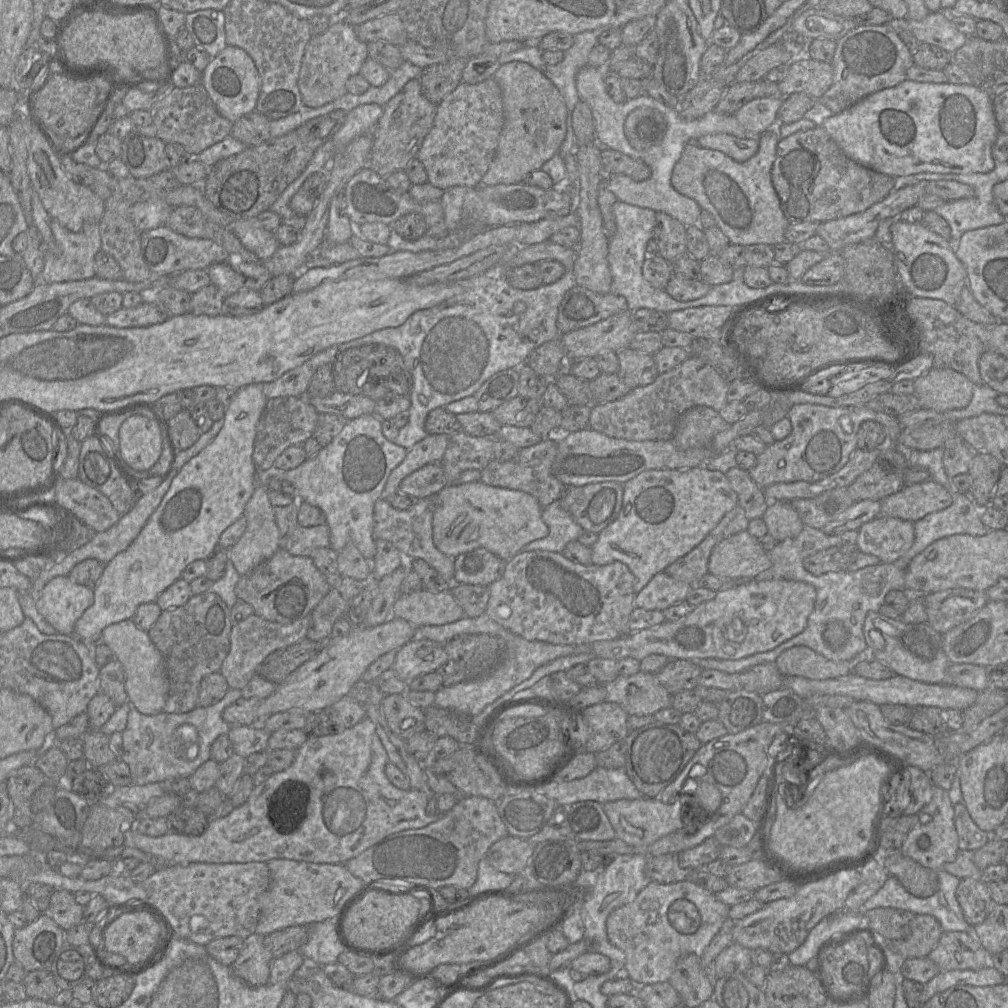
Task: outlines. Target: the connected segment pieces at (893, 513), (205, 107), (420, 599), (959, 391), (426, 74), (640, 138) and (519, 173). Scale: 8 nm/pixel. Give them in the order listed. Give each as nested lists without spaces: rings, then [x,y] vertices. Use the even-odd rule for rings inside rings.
[[[933,480],[905,485],[897,493],[881,501],[879,517],[893,517],[915,522],[927,514],[937,512],[952,504],[952,496]]]
[[[202,84],[190,87],[175,87],[157,101],[150,109],[156,137],[165,143],[181,144],[193,156],[231,135],[233,123],[217,111]]]
[[[426,589],[399,595],[393,605],[393,616],[406,620],[416,628],[425,625],[443,625],[465,617],[463,609],[450,591],[431,592]]]
[[[932,368],[916,378],[913,386],[921,408],[937,412],[965,408],[974,388],[965,375],[950,368]]]
[[[449,59],[423,69],[419,80],[426,98],[438,105],[462,82],[466,60]]]
[[[649,107],[633,110],[624,123],[625,136],[636,150],[644,150],[659,143],[666,129],[667,123],[663,115]]]
[[[514,61],[500,65],[493,77],[502,91],[504,125],[496,154],[481,183],[485,186],[522,183],[527,174],[541,169],[545,162],[558,153],[566,136],[566,104],[555,85],[543,73],[528,63]]]

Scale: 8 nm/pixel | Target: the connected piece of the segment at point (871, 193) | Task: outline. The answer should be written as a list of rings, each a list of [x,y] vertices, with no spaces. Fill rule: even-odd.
[[[818,126],[779,139],[771,180],[790,223],[826,222],[863,212],[895,187],[893,177],[846,157],[824,128]]]

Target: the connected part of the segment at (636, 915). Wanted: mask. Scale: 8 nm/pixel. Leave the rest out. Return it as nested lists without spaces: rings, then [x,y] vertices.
[[[689,880],[670,884],[650,882],[634,901],[610,913],[606,920],[607,936],[625,954],[623,974],[636,986],[666,982],[682,955],[703,954],[728,919],[730,907]]]

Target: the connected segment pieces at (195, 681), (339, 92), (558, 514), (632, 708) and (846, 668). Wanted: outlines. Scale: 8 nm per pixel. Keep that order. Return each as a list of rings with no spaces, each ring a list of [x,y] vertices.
[[[214,592],[193,595],[183,606],[164,610],[148,635],[163,655],[169,679],[165,713],[182,714],[198,707],[202,679],[218,672],[230,651],[231,608]]]
[[[334,19],[326,32],[310,39],[298,78],[304,105],[318,108],[348,93],[346,88],[348,79],[360,73],[363,63],[369,57],[367,43],[357,37],[355,27],[357,26],[351,26],[342,19]]]
[[[560,499],[552,502],[547,507],[543,507],[541,516],[549,528],[549,535],[530,542],[521,551],[561,553],[569,542],[576,541],[584,532],[583,528],[562,508]]]
[[[638,673],[631,676],[617,676],[615,680],[602,684],[606,690],[606,701],[618,704],[629,716],[654,715],[672,706],[671,695],[656,679],[655,674]]]
[[[794,646],[779,655],[776,666],[784,677],[827,680],[853,672],[854,661],[833,662],[809,647]]]

